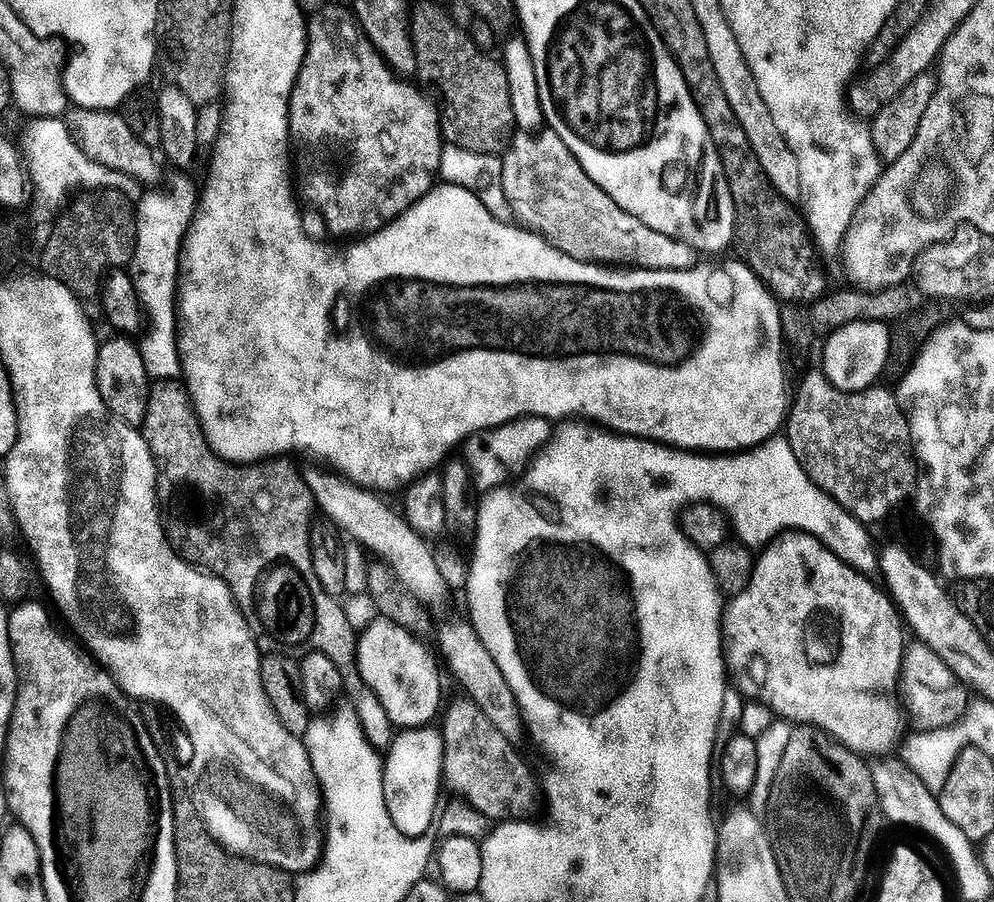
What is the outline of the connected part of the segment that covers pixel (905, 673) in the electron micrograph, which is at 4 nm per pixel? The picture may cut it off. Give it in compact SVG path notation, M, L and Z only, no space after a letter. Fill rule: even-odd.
M916 642L907 649L904 667L900 673L899 691L906 705L907 715L917 729L922 732L934 731L939 728L955 728L958 724L955 704L967 705L970 700L970 689L954 674L949 664L944 664L925 645Z

